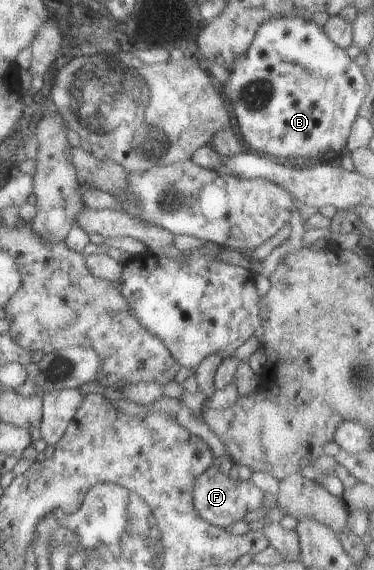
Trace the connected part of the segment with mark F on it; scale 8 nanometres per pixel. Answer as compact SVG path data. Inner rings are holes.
M212 465L194 481L192 500L199 517L213 527L225 529L228 525L247 518L249 514L257 511L263 505L264 494L249 480L235 483L227 474L219 473L218 466Z

